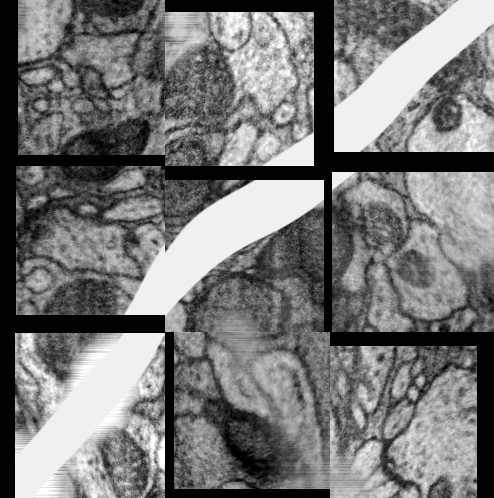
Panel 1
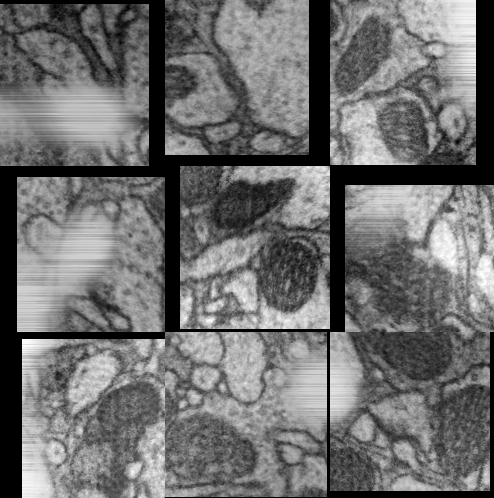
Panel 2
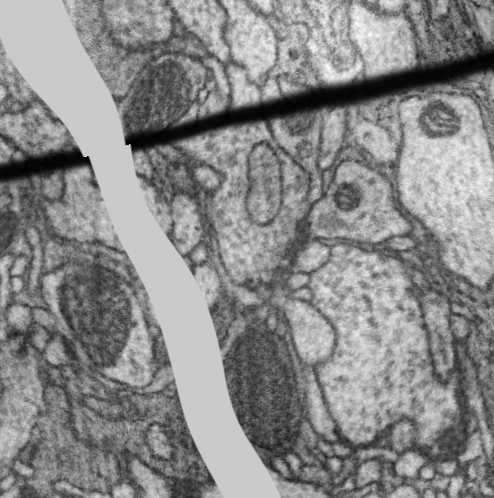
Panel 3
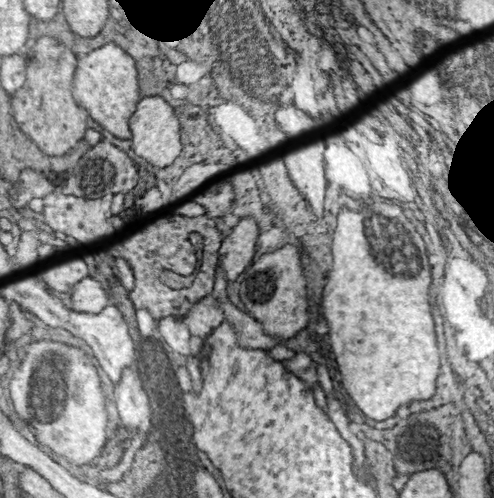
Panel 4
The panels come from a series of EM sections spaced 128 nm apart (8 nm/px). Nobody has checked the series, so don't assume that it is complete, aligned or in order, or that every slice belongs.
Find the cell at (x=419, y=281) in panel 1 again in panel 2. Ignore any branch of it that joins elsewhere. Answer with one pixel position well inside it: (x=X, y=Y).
(x=187, y=88)

